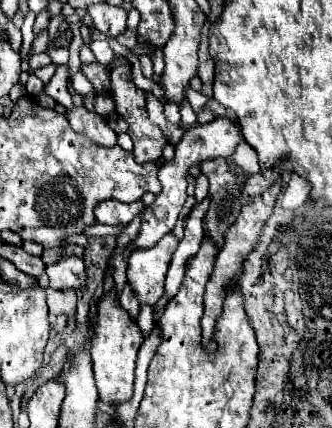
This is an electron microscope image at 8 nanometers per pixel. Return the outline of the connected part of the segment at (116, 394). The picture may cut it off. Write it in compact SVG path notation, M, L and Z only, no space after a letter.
M110 290L110 294L104 294L98 300L98 334L94 334L94 350L92 350L96 386L98 386L100 400L104 404L110 402L116 406L132 398L136 354L142 342L144 338L140 334L140 328L130 320L128 312L122 306L118 306L116 290Z

